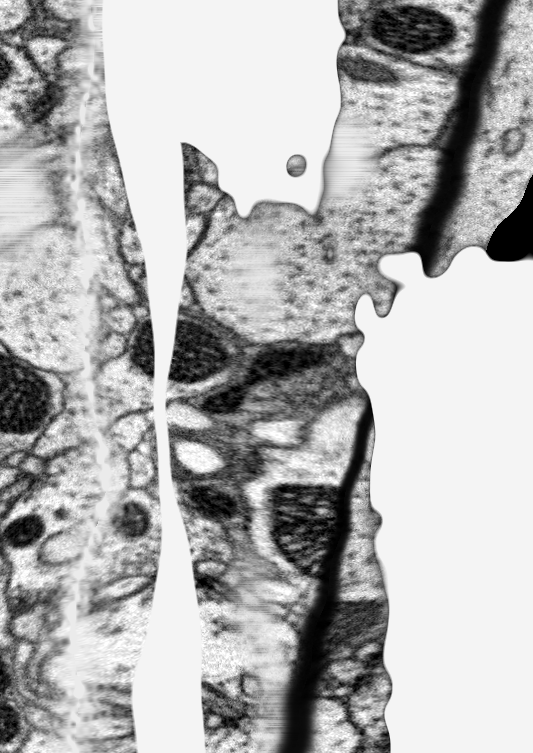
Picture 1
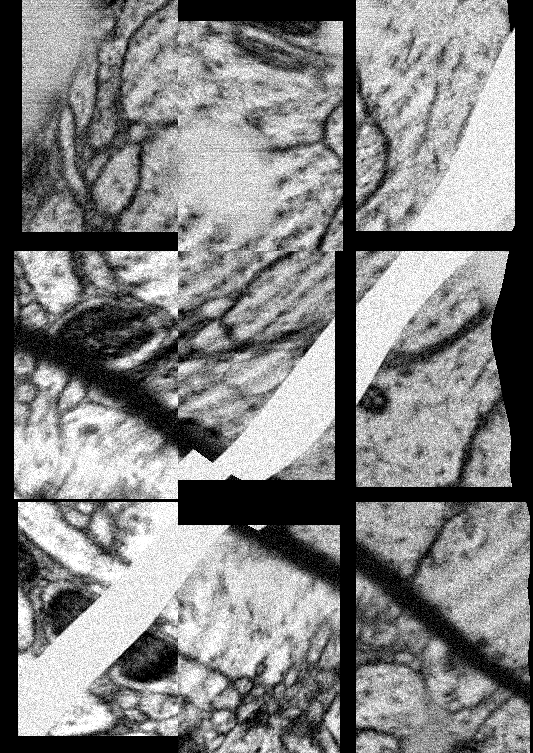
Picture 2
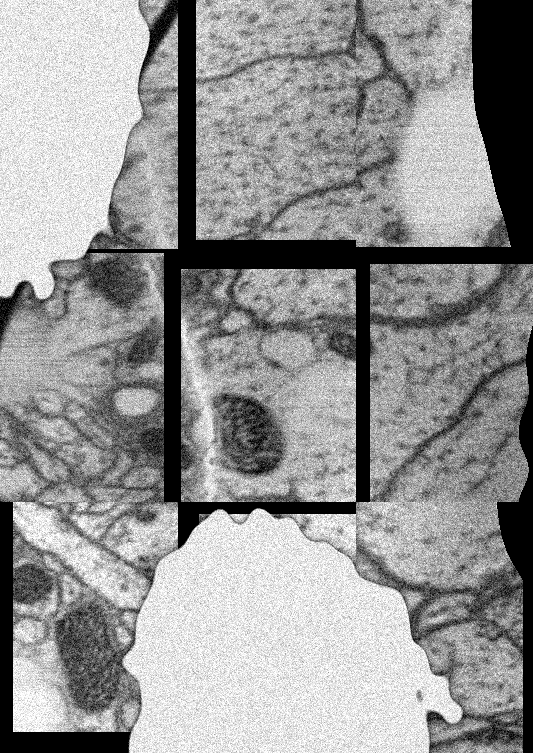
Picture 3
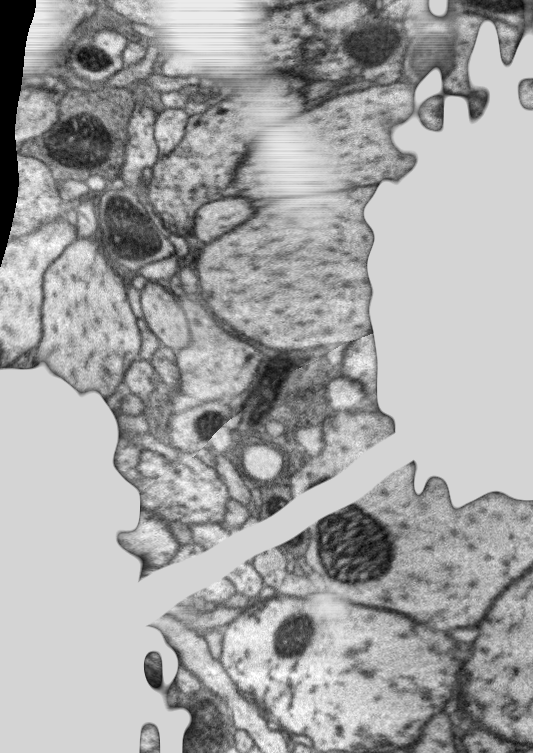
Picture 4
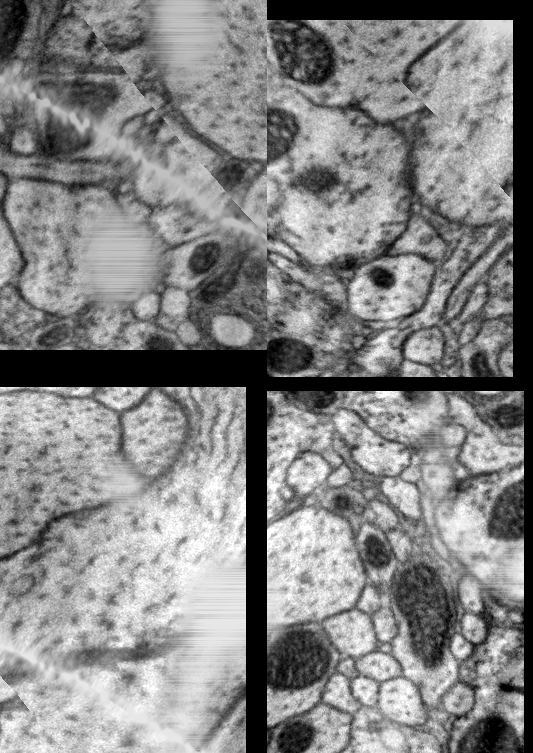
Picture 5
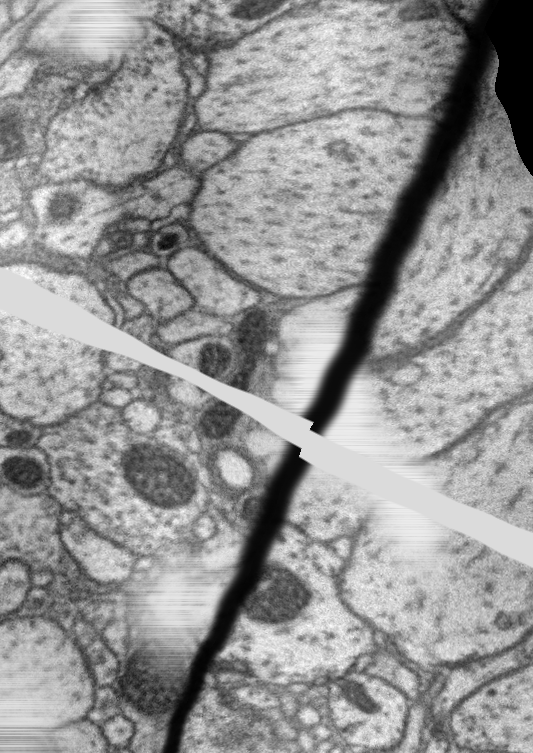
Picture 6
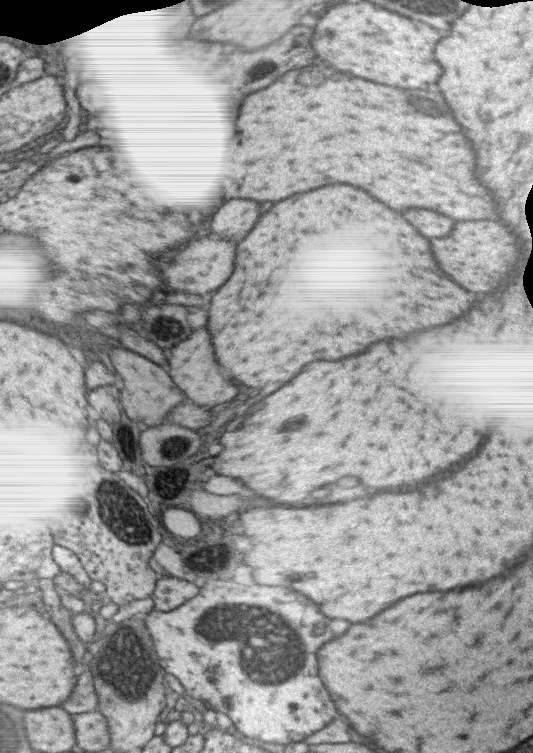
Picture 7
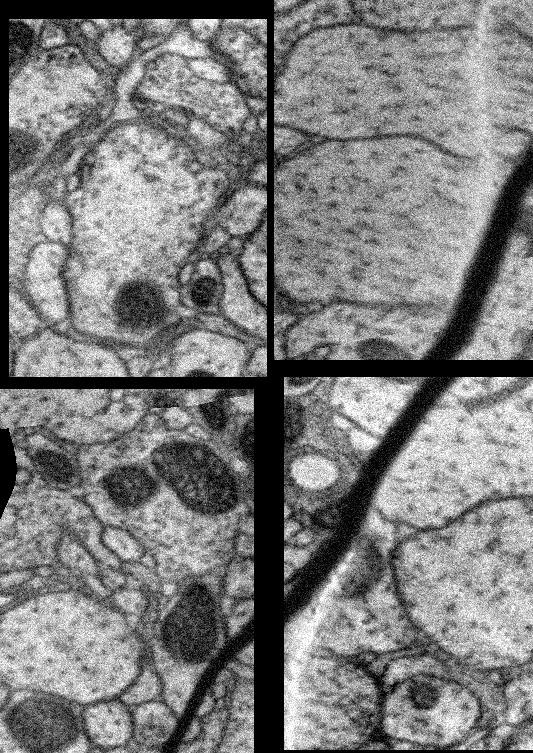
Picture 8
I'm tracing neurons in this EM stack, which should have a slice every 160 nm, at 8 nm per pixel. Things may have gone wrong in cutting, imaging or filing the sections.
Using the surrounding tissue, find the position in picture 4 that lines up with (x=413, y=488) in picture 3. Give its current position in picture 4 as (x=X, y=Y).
(x=527, y=606)

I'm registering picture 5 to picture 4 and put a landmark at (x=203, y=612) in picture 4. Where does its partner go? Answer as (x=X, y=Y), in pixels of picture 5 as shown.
(x=409, y=491)

